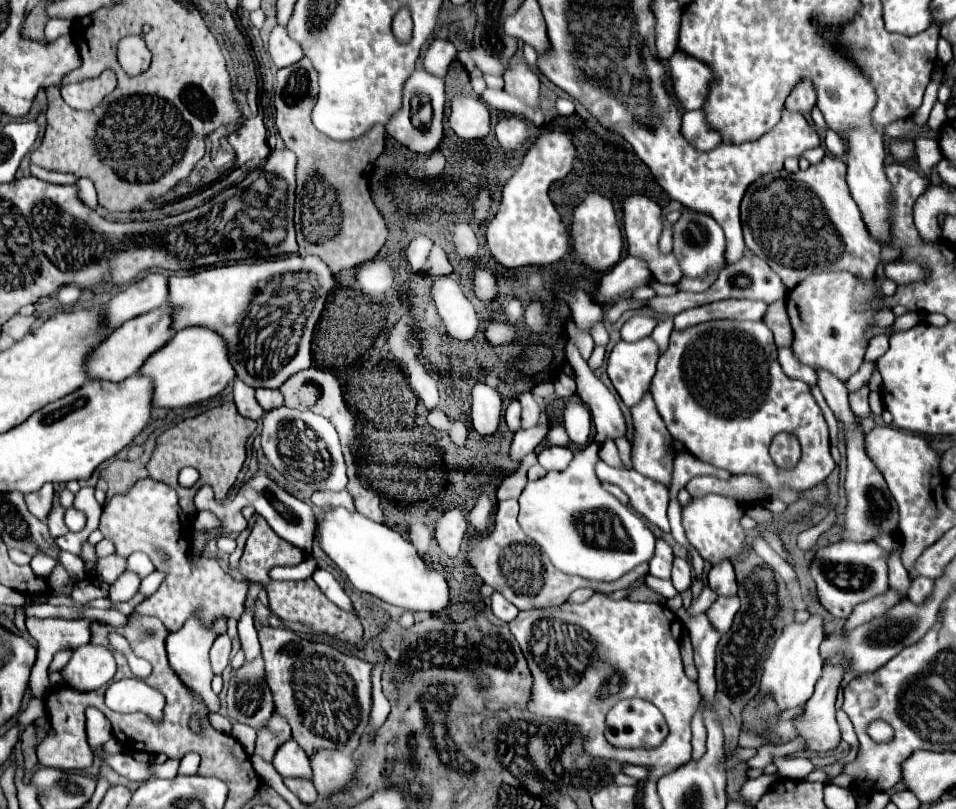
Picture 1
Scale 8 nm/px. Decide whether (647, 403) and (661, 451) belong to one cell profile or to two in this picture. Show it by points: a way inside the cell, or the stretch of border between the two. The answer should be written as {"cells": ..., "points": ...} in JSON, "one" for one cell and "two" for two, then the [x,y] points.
{"cells":"one","points":[[650,435]]}

